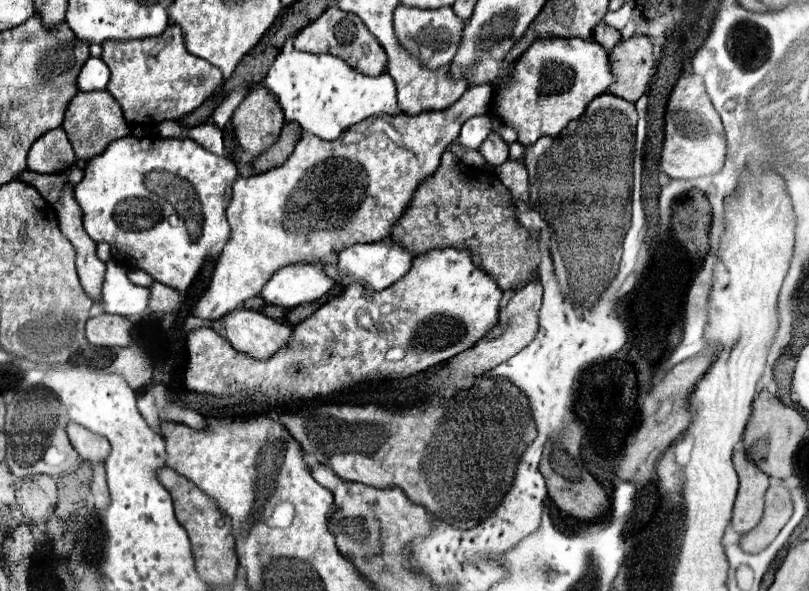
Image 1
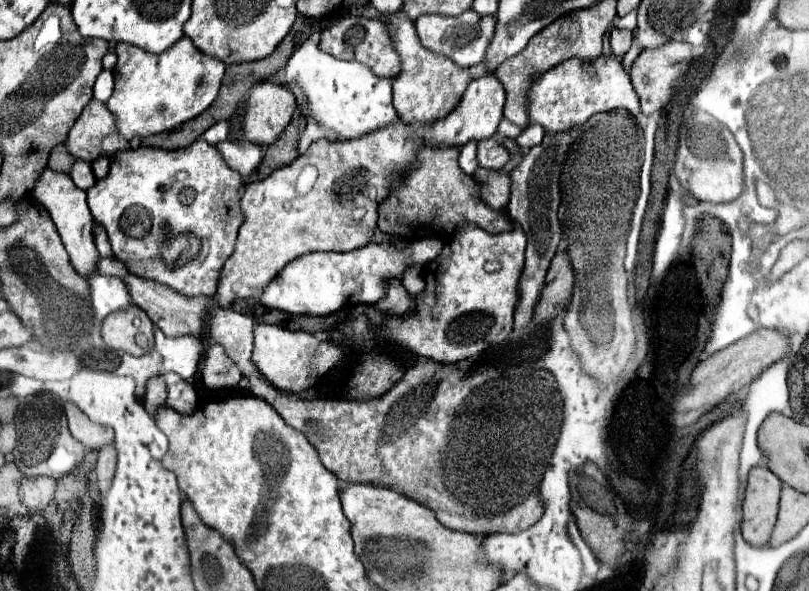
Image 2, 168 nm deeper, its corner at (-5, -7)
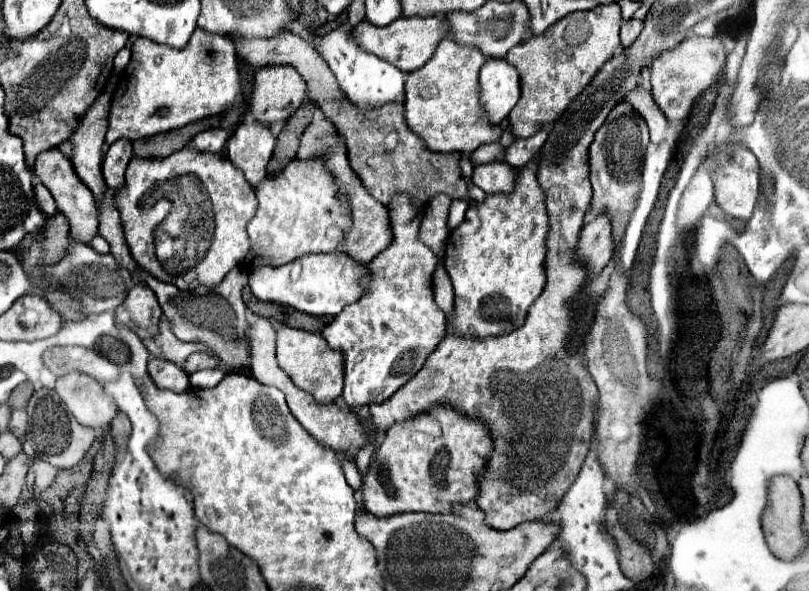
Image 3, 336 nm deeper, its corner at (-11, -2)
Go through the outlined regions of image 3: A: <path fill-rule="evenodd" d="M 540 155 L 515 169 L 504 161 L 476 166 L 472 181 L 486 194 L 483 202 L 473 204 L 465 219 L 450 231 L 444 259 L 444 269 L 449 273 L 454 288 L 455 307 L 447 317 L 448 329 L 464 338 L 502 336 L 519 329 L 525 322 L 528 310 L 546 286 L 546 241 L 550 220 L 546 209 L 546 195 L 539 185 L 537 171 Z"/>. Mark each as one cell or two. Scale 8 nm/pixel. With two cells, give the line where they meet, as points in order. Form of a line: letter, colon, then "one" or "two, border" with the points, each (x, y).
A: two, border (518, 169), (513, 187), (508, 192), (487, 194)

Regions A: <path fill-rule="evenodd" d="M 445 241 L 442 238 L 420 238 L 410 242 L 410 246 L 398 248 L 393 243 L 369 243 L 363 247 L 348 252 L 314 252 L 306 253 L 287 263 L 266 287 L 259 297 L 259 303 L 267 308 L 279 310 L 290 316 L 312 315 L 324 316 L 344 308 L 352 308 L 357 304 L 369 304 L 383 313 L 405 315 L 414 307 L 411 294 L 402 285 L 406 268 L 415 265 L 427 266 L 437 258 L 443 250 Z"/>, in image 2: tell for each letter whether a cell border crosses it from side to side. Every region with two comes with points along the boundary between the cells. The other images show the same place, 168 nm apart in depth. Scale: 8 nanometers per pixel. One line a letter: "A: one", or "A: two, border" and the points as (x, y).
A: two, border (401, 282), (393, 279), (387, 285), (384, 297), (373, 305)

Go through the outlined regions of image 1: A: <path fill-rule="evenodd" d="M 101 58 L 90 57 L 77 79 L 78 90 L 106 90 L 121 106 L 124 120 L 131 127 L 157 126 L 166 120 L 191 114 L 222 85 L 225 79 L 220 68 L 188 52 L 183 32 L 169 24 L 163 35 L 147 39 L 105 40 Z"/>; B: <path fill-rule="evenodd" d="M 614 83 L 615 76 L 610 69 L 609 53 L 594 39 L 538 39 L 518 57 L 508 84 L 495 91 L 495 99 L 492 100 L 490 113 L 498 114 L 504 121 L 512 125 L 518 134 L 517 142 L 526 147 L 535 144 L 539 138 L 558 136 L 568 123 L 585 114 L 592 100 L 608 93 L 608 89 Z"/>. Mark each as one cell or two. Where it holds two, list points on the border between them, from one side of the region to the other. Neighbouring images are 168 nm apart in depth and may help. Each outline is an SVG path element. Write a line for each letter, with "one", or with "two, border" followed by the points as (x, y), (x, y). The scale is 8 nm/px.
A: two, border (101, 58), (109, 70), (109, 80), (105, 89)
B: one

